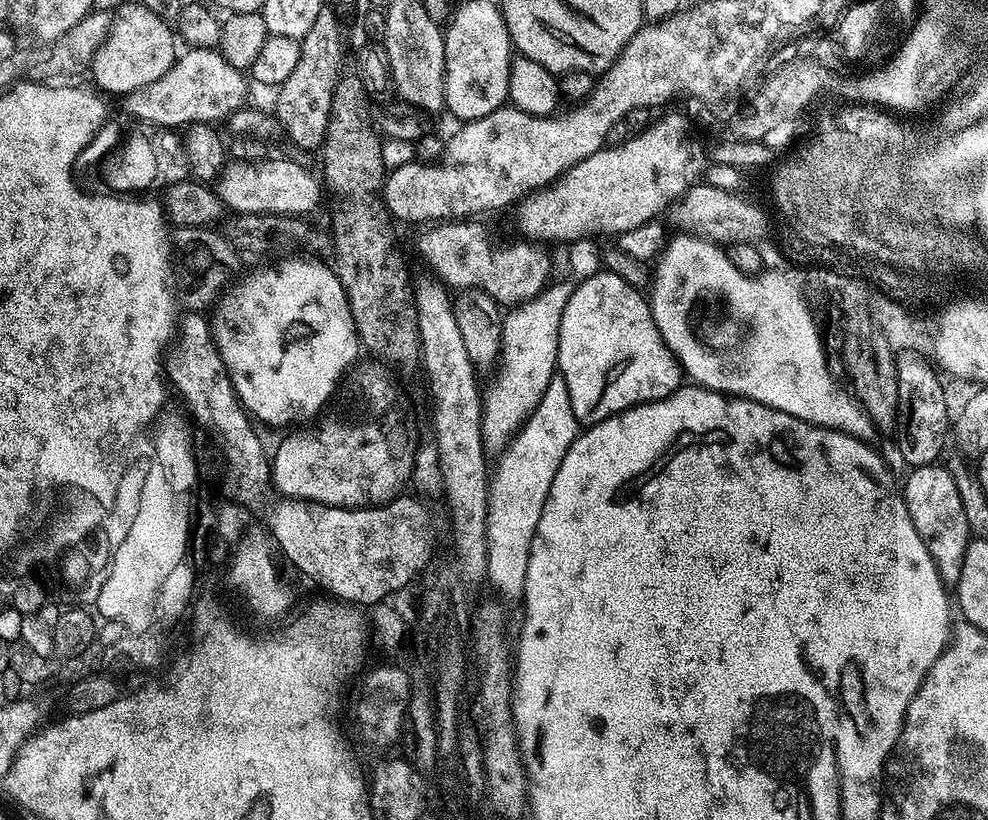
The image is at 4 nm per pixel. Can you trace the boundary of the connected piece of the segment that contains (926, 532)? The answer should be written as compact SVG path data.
M940 462L921 464L909 472L912 473L908 481L903 481L902 491L906 510L910 510L910 518L914 522L914 530L918 530L918 536L922 542L926 542L926 550L930 550L930 558L934 558L936 569L945 585L955 586L962 574L962 558L970 539L958 486L954 486L954 478Z

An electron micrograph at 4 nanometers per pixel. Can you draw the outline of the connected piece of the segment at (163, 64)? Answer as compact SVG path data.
M138 2L121 3L112 15L109 36L93 56L90 74L96 79L95 87L104 94L129 94L148 83L157 82L177 60L176 44L178 40L169 21L158 18L154 10L146 10L146 6Z

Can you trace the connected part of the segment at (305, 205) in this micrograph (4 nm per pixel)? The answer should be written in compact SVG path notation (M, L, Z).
M270 160L259 162L232 162L218 177L218 195L225 209L236 214L259 216L307 217L320 204L321 181L311 176L296 160Z

